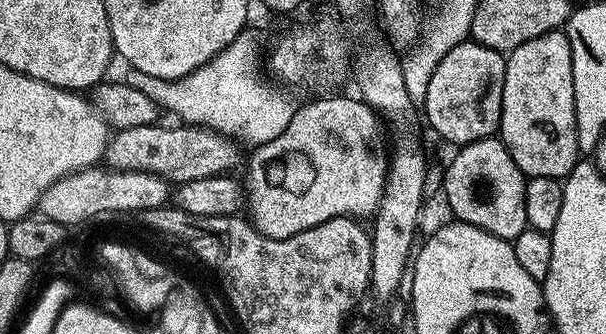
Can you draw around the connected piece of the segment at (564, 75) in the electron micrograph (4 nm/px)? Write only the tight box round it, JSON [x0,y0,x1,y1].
[500,29,580,180]

